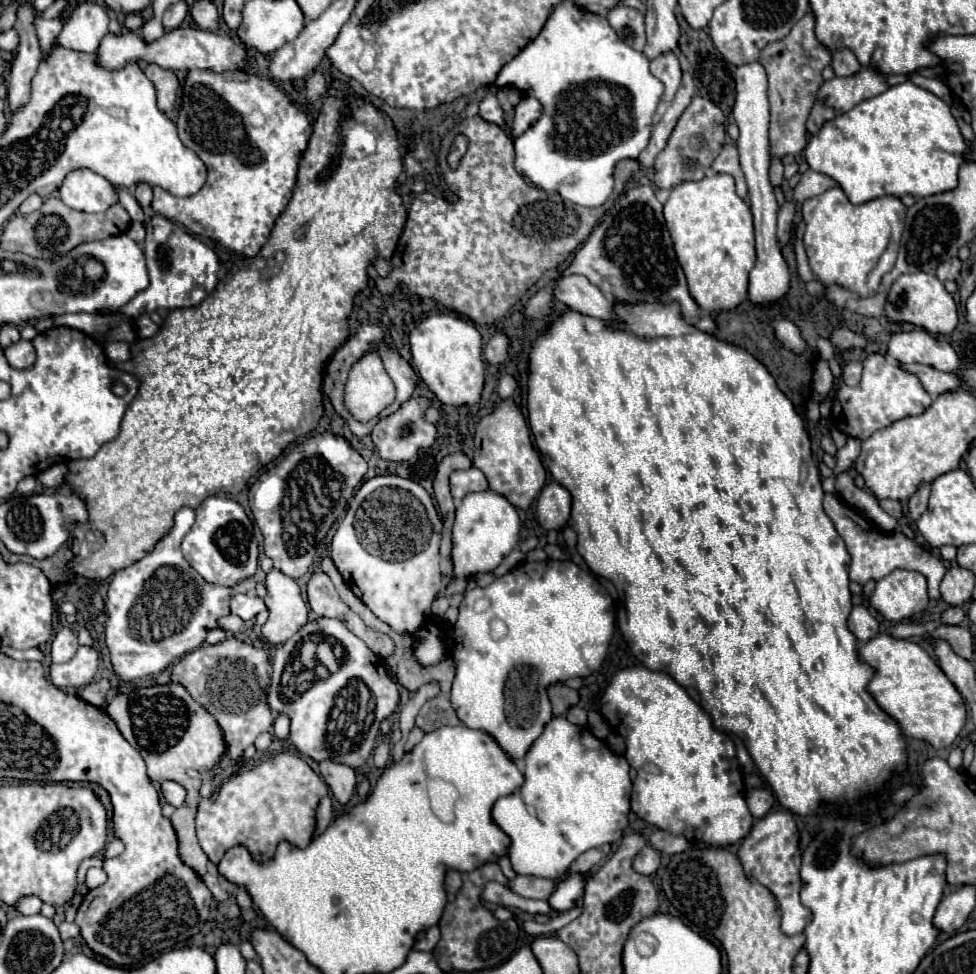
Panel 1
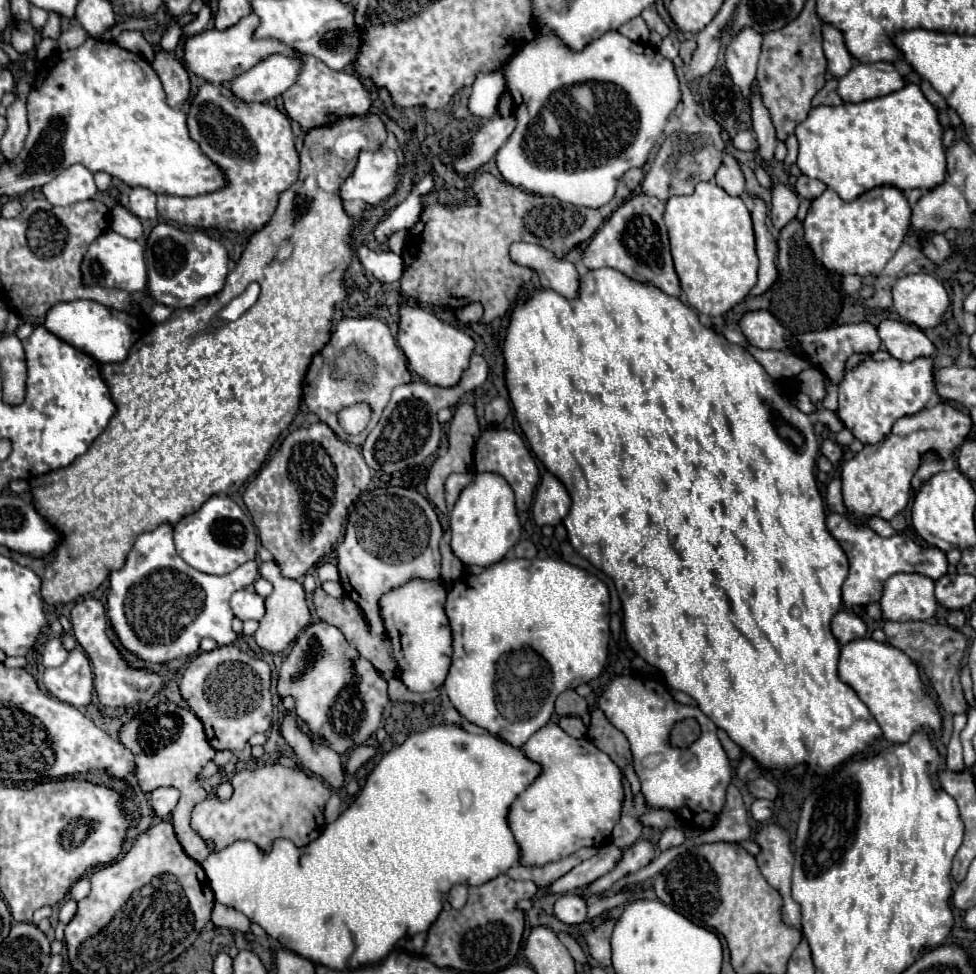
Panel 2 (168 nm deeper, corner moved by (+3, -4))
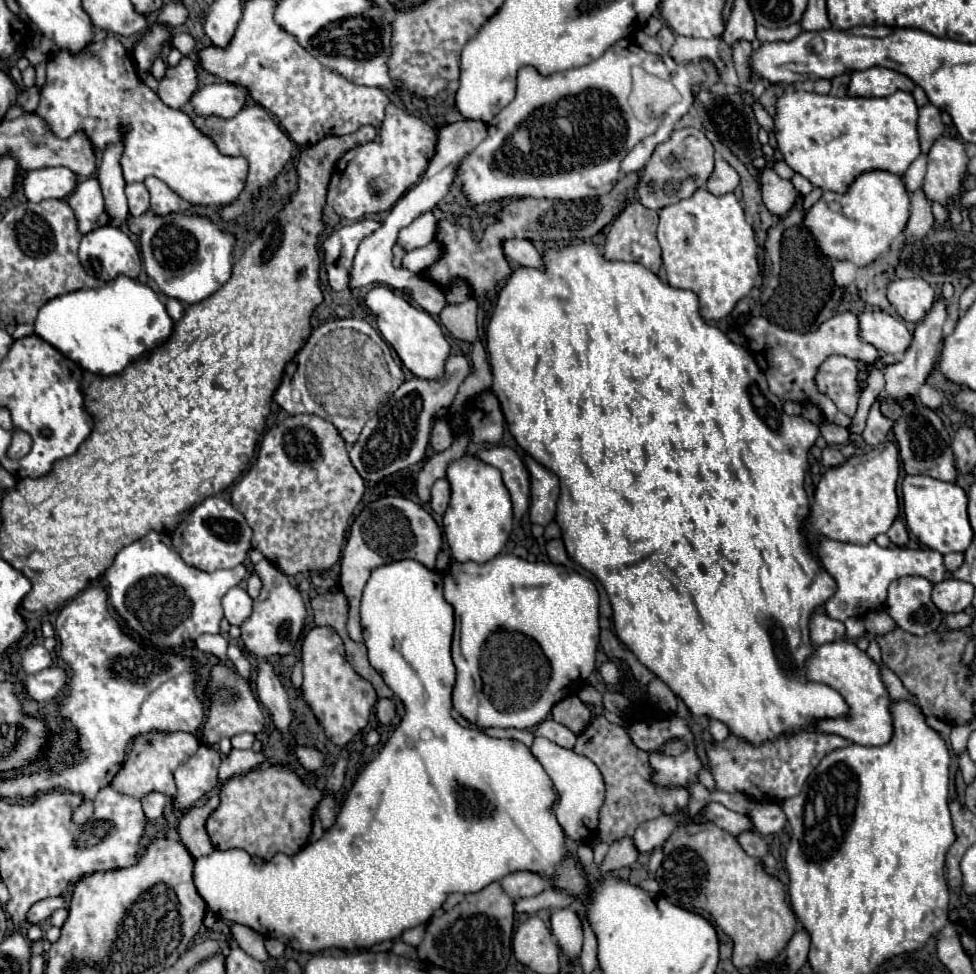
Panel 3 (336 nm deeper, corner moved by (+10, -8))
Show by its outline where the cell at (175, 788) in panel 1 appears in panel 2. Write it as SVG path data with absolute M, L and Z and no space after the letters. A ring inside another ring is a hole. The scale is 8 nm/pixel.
M157 788L149 794L149 798L151 798L151 806L153 806L155 816L169 818L173 808L177 806L179 790L175 790L175 788Z

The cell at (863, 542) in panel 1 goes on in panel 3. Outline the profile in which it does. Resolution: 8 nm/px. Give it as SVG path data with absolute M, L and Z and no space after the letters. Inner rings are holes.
M822 538L818 546L818 558L828 574L836 578L838 590L836 594L824 604L826 614L834 620L846 620L850 616L862 618L870 610L880 610L886 602L886 590L888 584L900 576L922 576L930 580L932 584L944 580L946 568L942 562L942 554L936 550L910 550L906 546L888 546L880 548L876 542L870 542L866 546L854 546L846 542L836 542L830 538Z

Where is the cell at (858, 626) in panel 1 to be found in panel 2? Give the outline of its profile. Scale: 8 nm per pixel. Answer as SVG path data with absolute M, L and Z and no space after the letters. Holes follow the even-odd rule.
M841 610L831 620L831 632L833 632L835 640L843 646L843 644L847 644L851 640L863 638L867 634L867 626L855 614L851 614L847 610Z

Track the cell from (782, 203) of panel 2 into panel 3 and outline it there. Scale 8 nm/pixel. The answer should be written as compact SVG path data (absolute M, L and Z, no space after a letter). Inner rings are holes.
M764 168L762 176L760 176L760 184L762 184L762 200L764 206L778 218L784 218L784 214L788 214L788 210L794 206L796 202L796 190L792 186L792 182L782 180L774 170Z

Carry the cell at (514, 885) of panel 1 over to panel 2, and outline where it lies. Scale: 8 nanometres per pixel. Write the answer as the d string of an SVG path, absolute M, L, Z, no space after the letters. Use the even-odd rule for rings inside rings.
M609 844L609 846L601 848L589 860L583 860L581 864L577 864L563 878L559 878L559 882L553 882L547 890L549 890L549 894L567 894L573 890L581 890L581 888L589 886L591 882L595 882L597 878L611 872L617 866L619 858L621 858L621 850L613 844Z

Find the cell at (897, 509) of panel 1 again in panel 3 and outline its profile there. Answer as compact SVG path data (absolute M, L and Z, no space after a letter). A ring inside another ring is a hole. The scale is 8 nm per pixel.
M896 520L886 534L892 540L892 544L896 544L896 546L904 546L908 542L908 530L906 530L904 522L900 522L900 520Z

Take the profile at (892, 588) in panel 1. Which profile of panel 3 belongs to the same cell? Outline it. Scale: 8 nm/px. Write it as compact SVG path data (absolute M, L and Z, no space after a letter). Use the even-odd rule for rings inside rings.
M902 576L888 588L886 612L906 632L916 636L934 632L942 622L942 614L932 604L930 592L932 584L926 578Z

